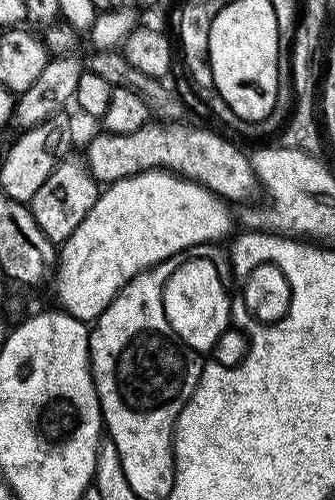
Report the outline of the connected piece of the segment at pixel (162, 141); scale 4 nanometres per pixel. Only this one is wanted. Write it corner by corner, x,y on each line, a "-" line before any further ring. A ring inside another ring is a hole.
147,121
132,133
101,133
87,145
84,162
90,169
91,177
102,185
161,169
183,175
231,204
253,204
257,200
254,198
261,196
263,190
262,182
250,164
250,155
242,152
233,143
233,138
225,139
206,127
189,127
188,124
186,121

